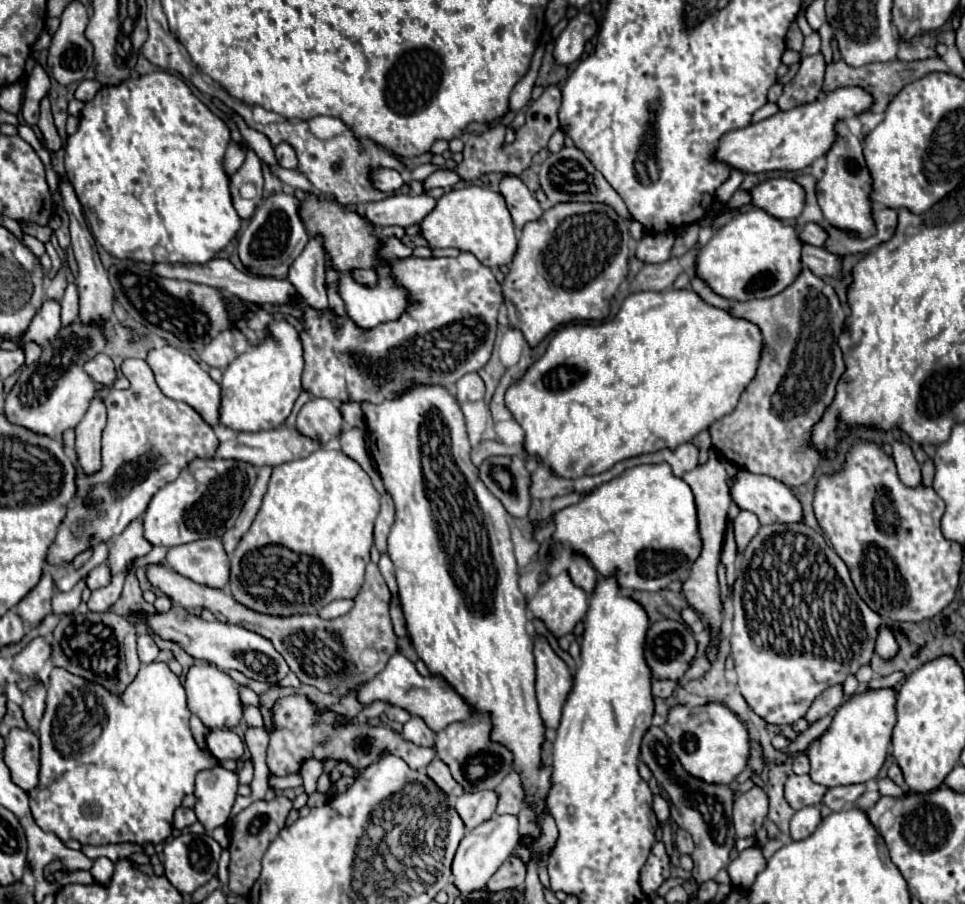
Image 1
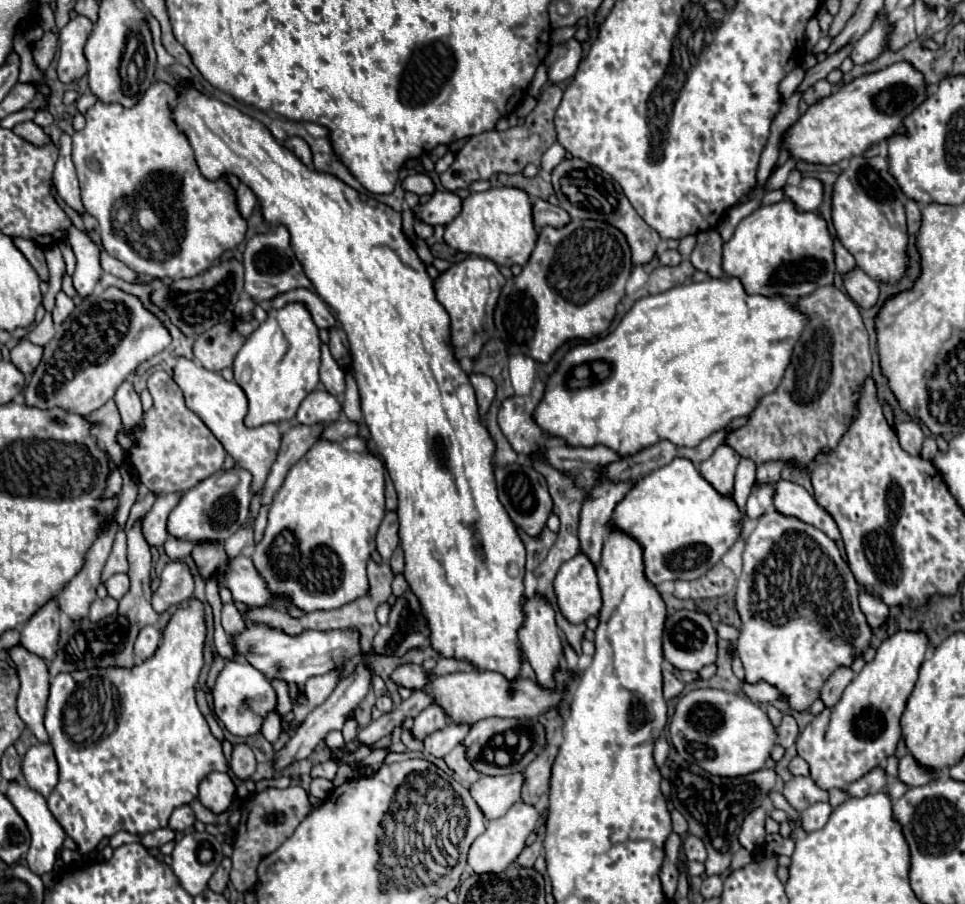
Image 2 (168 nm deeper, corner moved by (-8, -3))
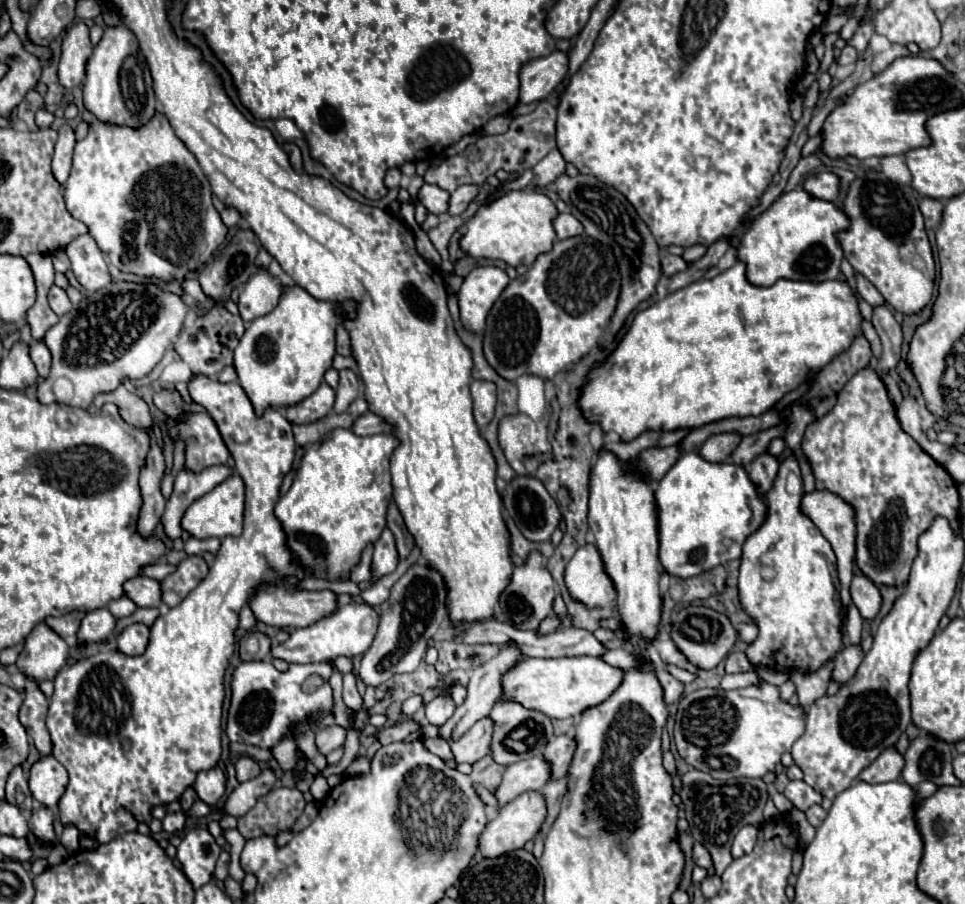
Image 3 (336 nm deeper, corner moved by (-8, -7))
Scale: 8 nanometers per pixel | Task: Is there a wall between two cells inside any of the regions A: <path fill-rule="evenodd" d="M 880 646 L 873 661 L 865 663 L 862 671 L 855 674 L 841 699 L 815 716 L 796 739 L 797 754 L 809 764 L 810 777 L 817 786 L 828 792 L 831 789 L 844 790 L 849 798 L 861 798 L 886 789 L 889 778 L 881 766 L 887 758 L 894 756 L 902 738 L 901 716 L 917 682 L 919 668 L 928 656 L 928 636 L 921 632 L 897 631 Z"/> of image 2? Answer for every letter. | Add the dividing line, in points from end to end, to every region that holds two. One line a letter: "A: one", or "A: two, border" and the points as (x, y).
A: two, border (880, 767), (876, 766), (866, 772), (844, 790)

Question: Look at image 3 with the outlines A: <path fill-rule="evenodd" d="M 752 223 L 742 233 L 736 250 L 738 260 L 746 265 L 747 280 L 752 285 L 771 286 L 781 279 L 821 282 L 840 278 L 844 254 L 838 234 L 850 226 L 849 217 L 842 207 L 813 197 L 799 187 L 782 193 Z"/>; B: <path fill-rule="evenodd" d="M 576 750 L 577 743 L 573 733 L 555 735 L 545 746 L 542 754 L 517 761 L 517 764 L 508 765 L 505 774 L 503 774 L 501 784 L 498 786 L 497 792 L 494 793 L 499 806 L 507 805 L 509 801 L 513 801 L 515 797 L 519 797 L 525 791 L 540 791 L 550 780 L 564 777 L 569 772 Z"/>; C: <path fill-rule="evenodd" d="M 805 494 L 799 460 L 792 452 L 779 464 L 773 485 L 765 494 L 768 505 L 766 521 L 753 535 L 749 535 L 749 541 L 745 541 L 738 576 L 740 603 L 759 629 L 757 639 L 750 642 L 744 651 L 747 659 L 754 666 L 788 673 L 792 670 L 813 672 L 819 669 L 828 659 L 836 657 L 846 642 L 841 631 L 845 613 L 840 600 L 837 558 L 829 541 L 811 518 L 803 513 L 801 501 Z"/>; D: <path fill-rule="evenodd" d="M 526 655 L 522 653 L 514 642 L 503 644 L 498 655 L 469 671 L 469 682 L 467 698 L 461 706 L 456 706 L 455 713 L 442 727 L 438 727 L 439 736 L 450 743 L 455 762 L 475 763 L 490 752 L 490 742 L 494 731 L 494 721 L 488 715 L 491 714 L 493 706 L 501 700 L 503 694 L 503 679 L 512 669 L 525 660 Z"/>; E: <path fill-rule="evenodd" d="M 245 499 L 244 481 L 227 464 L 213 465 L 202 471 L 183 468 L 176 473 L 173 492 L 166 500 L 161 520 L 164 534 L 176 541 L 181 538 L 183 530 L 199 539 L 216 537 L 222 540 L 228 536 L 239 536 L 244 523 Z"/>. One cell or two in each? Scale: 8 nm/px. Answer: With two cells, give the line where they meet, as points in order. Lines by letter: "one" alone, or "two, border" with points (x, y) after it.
A: one
B: two, border (541, 755), (549, 762), (552, 779)
C: one
D: two, border (487, 716), (485, 715), (477, 720), (466, 731), (449, 742)
E: two, border (235, 473), (229, 475), (211, 490), (197, 498), (186, 509), (180, 521), (183, 529)

